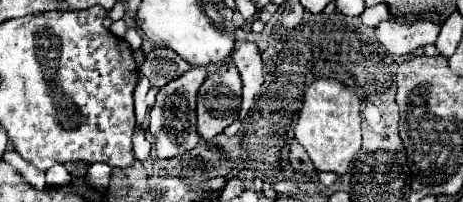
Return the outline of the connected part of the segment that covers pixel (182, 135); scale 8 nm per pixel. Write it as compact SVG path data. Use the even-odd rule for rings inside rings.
M191 67L185 75L159 89L157 101L151 109L151 121L149 121L149 131L155 137L155 153L159 159L173 159L197 147L199 133L195 125L197 121L195 97L205 77L207 77L207 67Z

